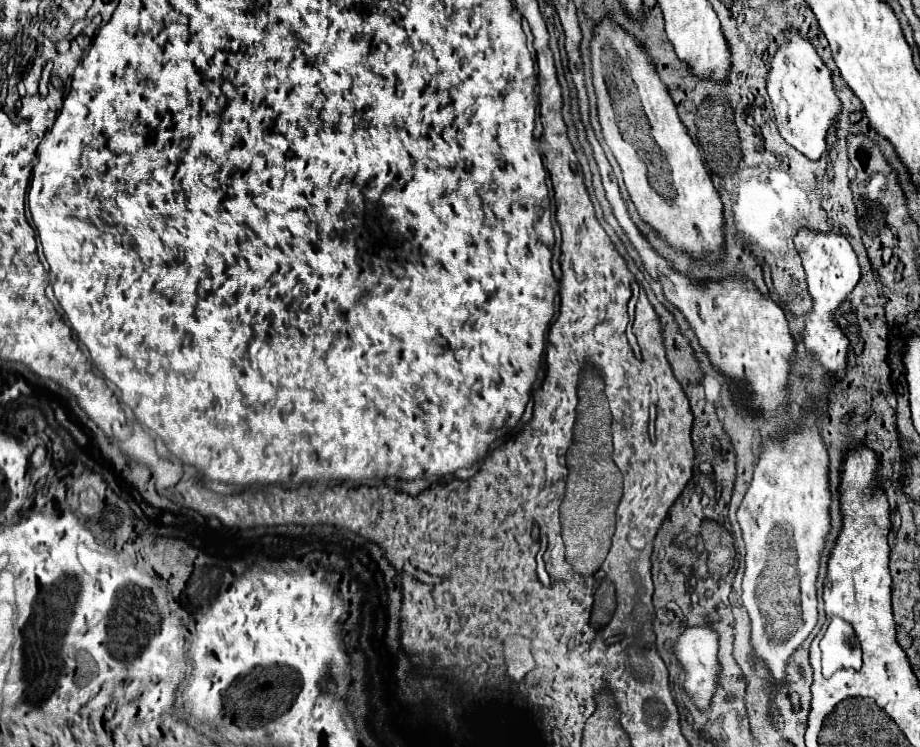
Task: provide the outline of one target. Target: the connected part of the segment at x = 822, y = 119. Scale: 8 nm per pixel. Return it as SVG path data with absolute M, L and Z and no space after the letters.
M791 35L791 39L781 49L777 49L767 73L767 93L773 103L775 123L781 137L805 157L813 161L819 159L827 151L827 135L837 123L841 101L833 87L831 69L821 61L809 41Z

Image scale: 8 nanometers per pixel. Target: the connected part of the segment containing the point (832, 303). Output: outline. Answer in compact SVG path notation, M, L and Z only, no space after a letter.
M799 231L795 237L795 247L801 255L803 269L807 273L807 291L813 299L813 309L805 315L805 343L819 361L831 371L837 373L839 377L845 375L847 367L847 347L849 341L841 333L841 329L833 321L833 311L837 305L855 289L855 285L861 279L861 267L859 259L849 245L845 237L833 235L833 233L817 233L817 231Z

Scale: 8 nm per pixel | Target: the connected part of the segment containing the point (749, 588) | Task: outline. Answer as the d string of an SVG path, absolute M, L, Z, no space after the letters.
M807 417L799 423L797 433L789 433L783 441L767 443L751 487L737 511L739 527L745 539L745 575L743 575L743 605L751 619L751 647L757 659L763 659L777 683L787 679L787 661L807 635L817 625L817 593L815 579L819 571L819 557L825 547L829 531L829 491L827 491L827 451L819 435L819 419Z

